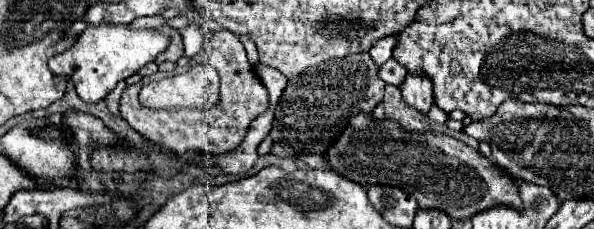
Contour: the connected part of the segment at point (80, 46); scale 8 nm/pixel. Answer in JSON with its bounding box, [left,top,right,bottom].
[48,24,170,102]

